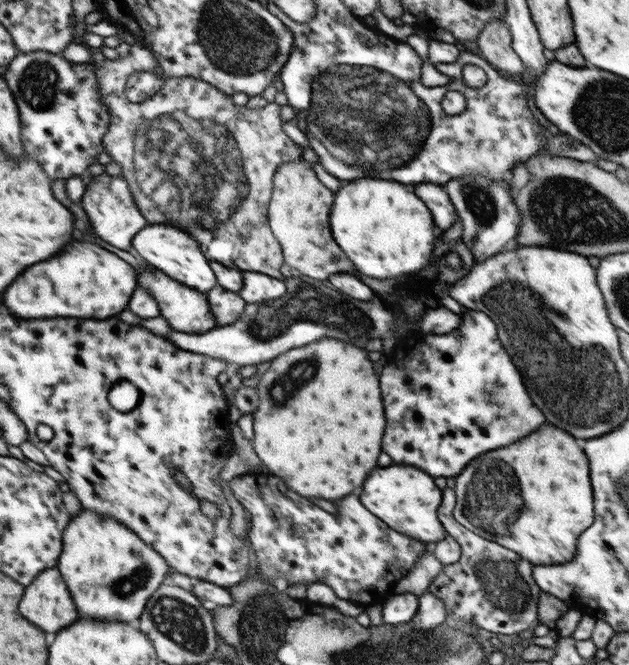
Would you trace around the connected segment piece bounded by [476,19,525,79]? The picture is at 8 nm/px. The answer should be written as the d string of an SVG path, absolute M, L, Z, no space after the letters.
M502 19L488 22L482 28L479 38L476 38L476 44L481 57L497 70L504 70L509 77L515 79L519 79L524 72L525 64L514 52L511 32Z

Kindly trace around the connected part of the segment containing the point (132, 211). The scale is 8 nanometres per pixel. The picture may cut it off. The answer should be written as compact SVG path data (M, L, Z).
M103 173L92 178L92 181L85 188L86 192L84 192L82 204L84 204L84 210L88 212L88 218L90 218L92 226L94 226L94 232L104 242L108 242L108 244L112 244L112 246L116 246L120 250L130 250L132 238L135 238L136 234L149 224L140 213L126 179L121 176L114 177Z

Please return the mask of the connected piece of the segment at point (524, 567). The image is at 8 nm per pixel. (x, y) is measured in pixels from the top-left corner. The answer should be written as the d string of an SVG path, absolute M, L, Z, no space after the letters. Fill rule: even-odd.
M446 488L442 504L438 508L438 516L447 534L460 544L461 557L456 563L445 565L428 589L445 603L446 625L466 631L466 626L471 624L474 628L484 628L488 632L506 634L509 637L520 634L537 620L541 591L532 579L532 564L528 564L528 560L520 560L516 552L492 540L480 538L472 530L464 528L452 518L454 508L456 508L456 496L450 488Z

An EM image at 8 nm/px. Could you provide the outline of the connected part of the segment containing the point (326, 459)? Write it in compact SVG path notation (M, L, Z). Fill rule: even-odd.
M318 340L314 344L308 344L306 348L290 349L276 356L268 363L268 369L263 372L262 379L258 382L258 404L259 407L253 412L253 430L254 452L261 460L261 465L272 474L278 476L286 482L286 486L290 490L294 490L300 496L306 498L322 498L322 500L340 500L346 494L350 494L354 488L362 486L364 480L368 478L370 470L374 470L378 466L378 454L382 452L382 436L384 436L384 404L382 404L382 394L380 394L380 386L378 386L378 376L372 368L372 362L368 360L366 352L362 352L360 348L352 346L352 344L344 344L340 340Z

